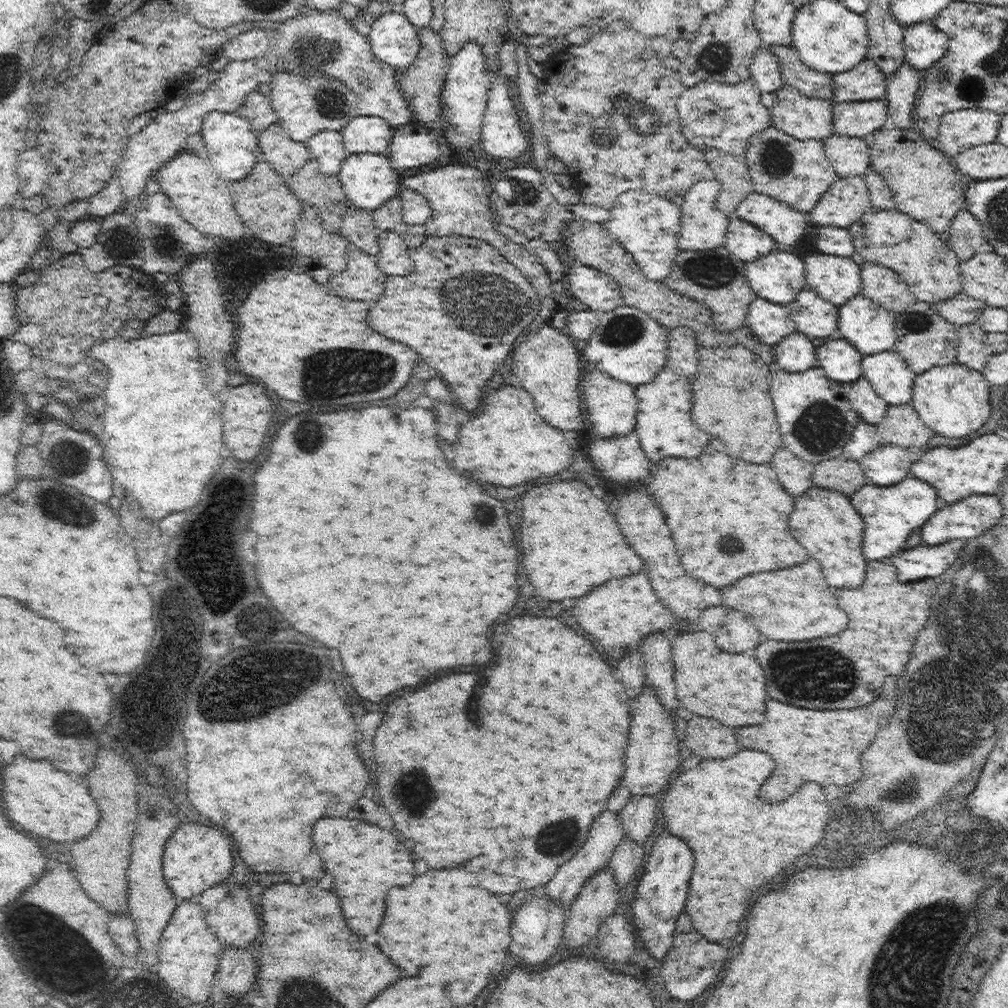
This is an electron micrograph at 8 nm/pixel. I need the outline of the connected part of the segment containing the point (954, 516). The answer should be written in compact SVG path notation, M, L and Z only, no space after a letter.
M968 496L966 500L960 500L956 504L950 504L946 508L940 508L924 526L922 526L922 542L924 544L944 544L954 538L976 538L990 530L998 520L1002 518L1002 506L998 496Z

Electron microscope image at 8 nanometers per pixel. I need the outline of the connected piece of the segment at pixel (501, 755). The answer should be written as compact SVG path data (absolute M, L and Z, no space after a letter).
M524 618L524 620L508 620L506 624L498 624L494 628L494 642L498 644L498 658L492 668L486 668L482 678L484 686L478 688L478 674L450 674L444 676L422 690L398 698L390 704L380 728L374 736L374 754L376 754L376 774L378 774L378 792L384 800L382 804L390 812L396 822L396 828L410 838L416 852L428 862L430 868L450 868L460 862L468 862L476 856L487 855L494 863L494 874L512 874L512 882L484 882L490 892L512 894L516 890L536 888L554 878L558 868L568 862L586 842L590 824L606 810L610 792L620 784L624 778L624 752L628 744L628 730L632 718L632 704L618 680L612 678L608 664L600 658L594 650L592 642L576 634L564 622L550 620L550 618Z

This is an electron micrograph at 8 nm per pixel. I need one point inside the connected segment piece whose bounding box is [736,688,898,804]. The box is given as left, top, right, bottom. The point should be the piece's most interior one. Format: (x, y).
(819, 746)

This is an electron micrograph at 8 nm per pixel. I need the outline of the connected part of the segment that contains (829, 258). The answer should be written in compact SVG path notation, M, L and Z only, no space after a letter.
M808 220L808 228L806 234L802 237L804 242L796 242L792 246L792 250L782 250L795 253L800 259L804 260L804 270L806 283L809 289L814 290L824 300L836 305L838 308L844 305L847 300L854 298L861 292L861 275L860 265L852 260L852 257L834 256L832 254L824 254L819 251L816 244L818 234L818 225Z

